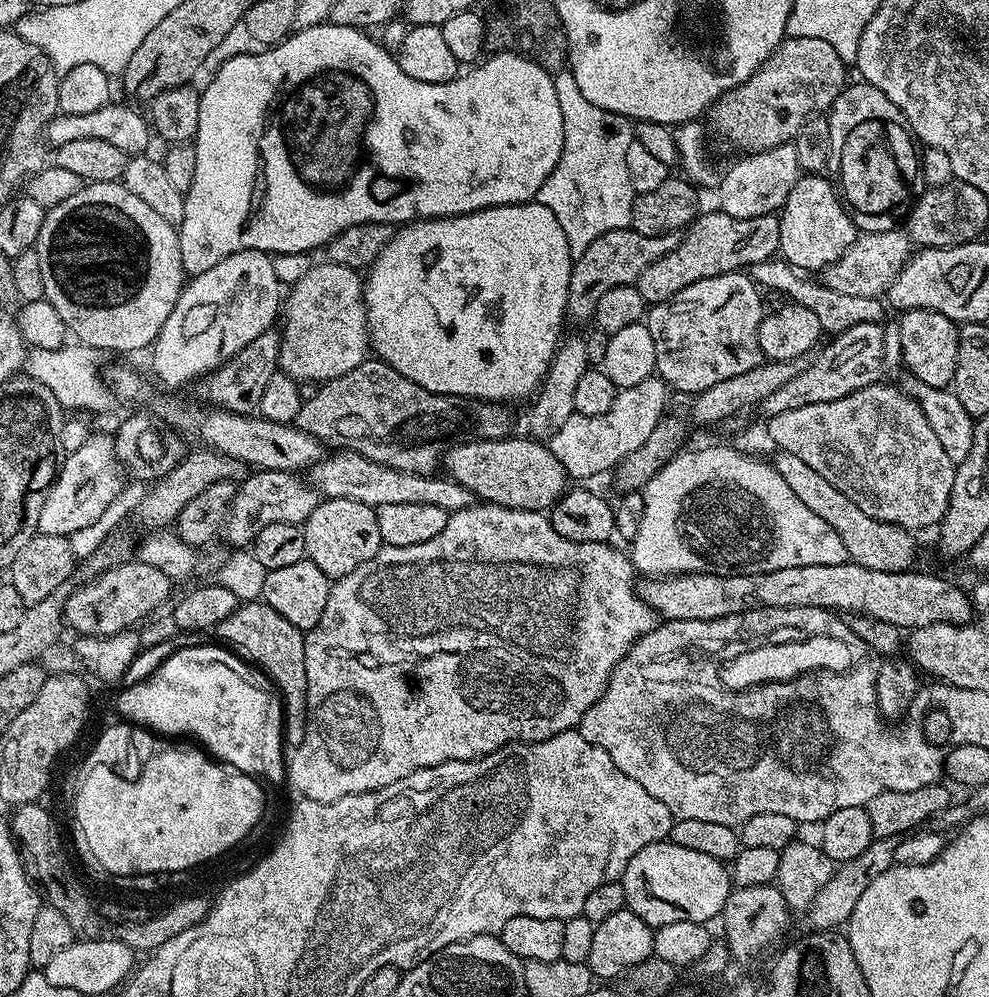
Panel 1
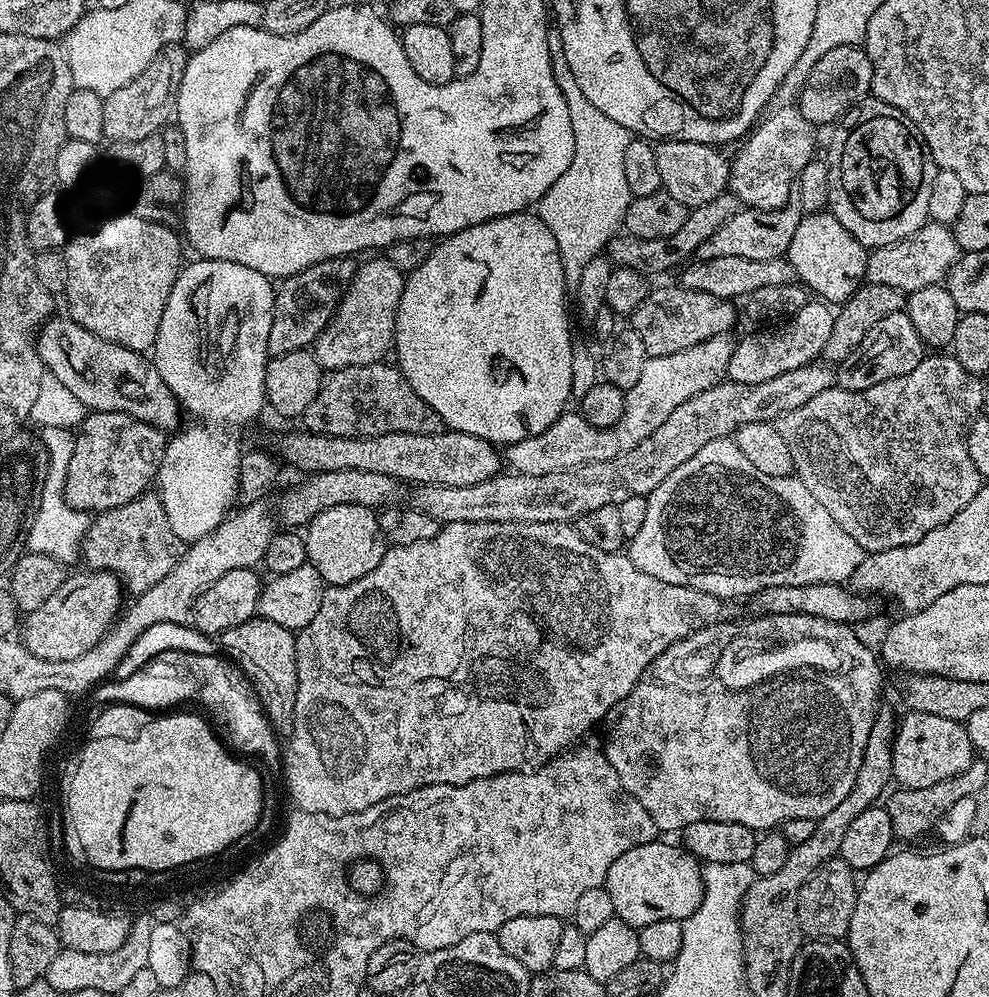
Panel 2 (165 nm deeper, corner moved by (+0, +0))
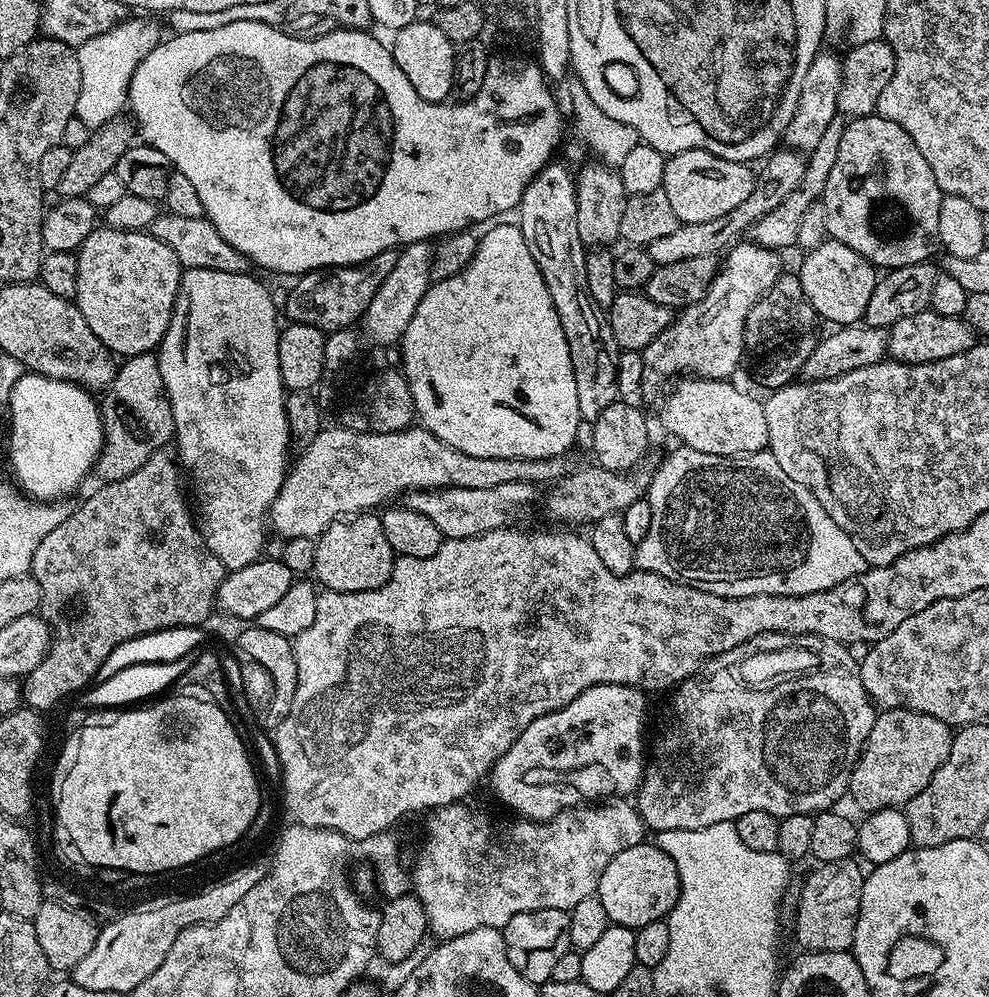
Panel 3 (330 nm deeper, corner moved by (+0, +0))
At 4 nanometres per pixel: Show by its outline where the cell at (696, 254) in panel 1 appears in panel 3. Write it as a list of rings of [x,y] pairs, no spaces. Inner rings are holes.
[[[837,114],[834,118],[830,118],[830,127],[823,132],[818,146],[814,146],[814,150],[807,153],[808,169],[802,178],[802,186],[798,190],[794,190],[794,194],[789,194],[778,205],[778,210],[770,210],[770,214],[765,214],[763,218],[758,218],[758,222],[754,222],[754,226],[750,229],[751,243],[756,244],[759,248],[775,248],[777,250],[785,250],[784,248],[793,247],[796,244],[798,229],[800,229],[806,210],[814,201],[821,199],[826,190],[826,178],[830,178],[830,169],[838,158],[838,146],[842,142],[845,123],[843,115]]]

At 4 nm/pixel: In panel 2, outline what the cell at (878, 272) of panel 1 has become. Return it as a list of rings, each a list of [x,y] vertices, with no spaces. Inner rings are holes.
[[[929,222],[923,224],[914,234],[890,246],[871,249],[868,254],[866,280],[869,284],[894,286],[907,294],[914,290],[922,290],[922,286],[941,283],[961,255],[962,249],[958,246],[951,227]]]

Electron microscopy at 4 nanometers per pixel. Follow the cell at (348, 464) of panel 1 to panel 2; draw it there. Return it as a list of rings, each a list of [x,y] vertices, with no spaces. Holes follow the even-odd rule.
[[[813,362],[806,366],[798,366],[798,370],[790,370],[787,374],[778,374],[778,378],[769,378],[767,382],[757,384],[739,384],[733,380],[725,379],[719,384],[710,386],[710,390],[702,390],[702,394],[694,394],[694,398],[686,398],[650,438],[638,442],[634,450],[626,450],[626,454],[618,454],[618,458],[606,458],[606,462],[590,462],[577,468],[567,468],[558,474],[518,474],[511,470],[498,476],[492,476],[486,482],[474,482],[474,486],[438,486],[426,484],[411,493],[411,503],[422,514],[430,514],[430,518],[440,521],[441,525],[454,522],[558,522],[566,524],[574,522],[582,514],[590,514],[590,510],[599,510],[602,506],[621,504],[626,498],[635,496],[648,497],[653,490],[682,462],[694,458],[706,442],[714,442],[731,437],[746,422],[766,422],[771,424],[781,416],[790,414],[790,410],[798,410],[798,406],[806,406],[810,398],[830,390],[837,383],[838,376],[833,365],[827,362]]]

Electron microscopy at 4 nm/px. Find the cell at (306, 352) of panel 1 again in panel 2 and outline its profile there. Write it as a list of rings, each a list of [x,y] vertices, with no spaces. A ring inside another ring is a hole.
[[[386,258],[380,260],[368,260],[361,263],[356,270],[356,277],[350,282],[350,286],[340,299],[340,305],[332,316],[332,321],[322,330],[322,334],[316,339],[314,351],[321,368],[335,370],[346,366],[366,366],[367,364],[378,364],[385,359],[384,356],[393,351],[396,338],[396,311],[398,302],[402,298],[404,289],[405,273],[398,270]]]

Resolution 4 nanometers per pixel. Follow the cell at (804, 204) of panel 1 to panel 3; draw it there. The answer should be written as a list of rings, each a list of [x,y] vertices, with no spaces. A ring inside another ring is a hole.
[[[831,238],[807,249],[803,255],[804,261],[800,264],[798,275],[802,290],[817,317],[821,321],[829,320],[832,326],[861,323],[866,314],[866,306],[870,306],[870,294],[874,294],[878,279],[874,265],[862,258],[858,250],[850,250],[850,246]]]

